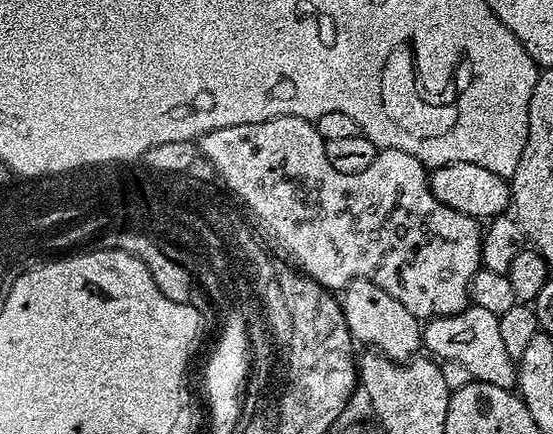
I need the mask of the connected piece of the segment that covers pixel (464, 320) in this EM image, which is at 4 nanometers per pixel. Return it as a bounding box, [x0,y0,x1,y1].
[422,305,518,391]

